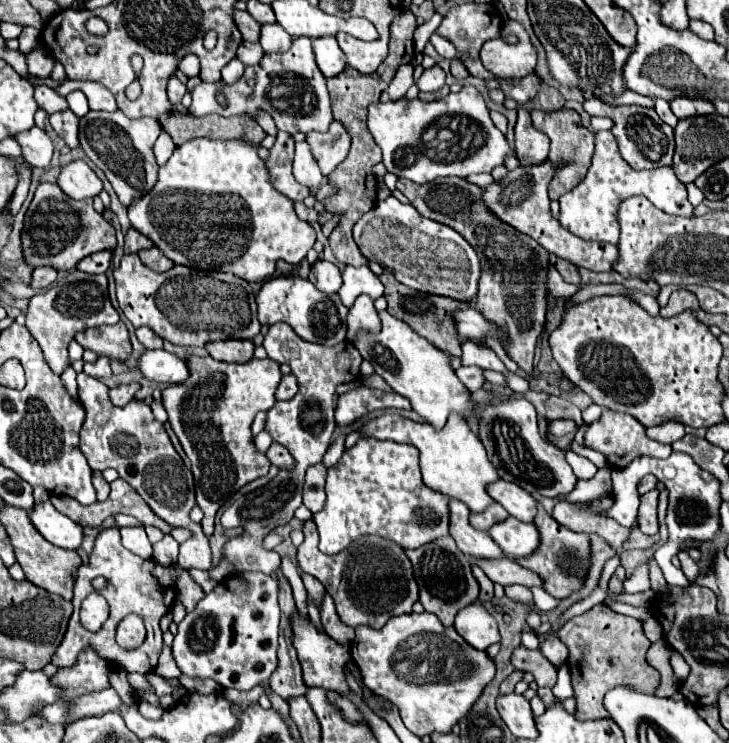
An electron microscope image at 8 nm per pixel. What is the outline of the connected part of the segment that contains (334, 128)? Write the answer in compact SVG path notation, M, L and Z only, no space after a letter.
M335 120L325 134L307 134L307 142L311 144L311 152L317 158L321 172L327 176L339 162L345 160L351 146L351 136L347 128Z

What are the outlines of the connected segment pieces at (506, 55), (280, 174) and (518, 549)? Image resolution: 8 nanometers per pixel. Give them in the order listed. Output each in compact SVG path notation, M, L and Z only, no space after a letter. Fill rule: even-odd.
M505 20L501 36L489 40L481 48L481 64L497 78L519 78L535 70L537 54L535 48L519 22ZM503 32L511 32L519 38L519 44L509 44L503 40Z
M287 132L277 134L277 142L271 148L271 156L265 160L273 186L291 200L303 200L309 196L309 188L299 184L291 172L295 140Z
M509 516L503 524L495 524L491 528L491 538L499 544L499 548L515 558L531 556L539 548L539 530L535 524L523 524Z

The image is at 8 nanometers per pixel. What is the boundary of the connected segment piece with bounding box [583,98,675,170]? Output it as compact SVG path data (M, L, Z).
M587 98L583 108L589 116L607 116L615 124L611 128L611 134L615 136L619 144L619 152L623 160L635 168L635 170L649 170L659 166L671 166L671 158L675 152L675 140L673 140L673 128L663 124L663 120L657 116L653 108L641 108L637 105L612 106L599 102L595 98Z

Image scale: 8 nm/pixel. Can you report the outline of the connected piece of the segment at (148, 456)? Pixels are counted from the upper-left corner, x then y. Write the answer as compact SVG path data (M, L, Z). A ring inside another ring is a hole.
M79 376L79 400L87 412L81 428L81 450L89 458L93 470L103 472L105 468L115 468L125 482L129 482L149 508L171 526L181 526L191 530L191 538L179 546L179 564L187 568L209 570L211 550L201 524L189 520L189 512L195 506L195 484L191 470L183 464L181 456L173 448L169 434L163 424L159 424L151 408L139 400L131 400L127 406L117 408L107 396L109 388L91 376Z

